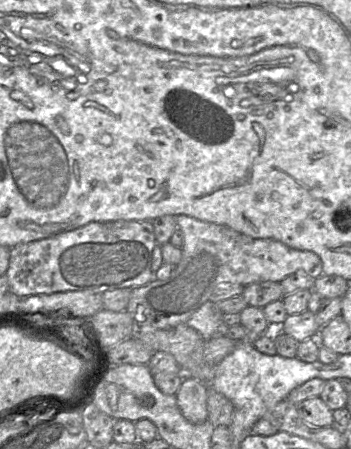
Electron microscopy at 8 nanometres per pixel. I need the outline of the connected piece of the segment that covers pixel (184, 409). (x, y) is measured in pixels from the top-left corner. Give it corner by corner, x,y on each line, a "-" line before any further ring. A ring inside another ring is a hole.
184,377
175,396
179,410
187,421
202,424
208,420
206,383
192,377

